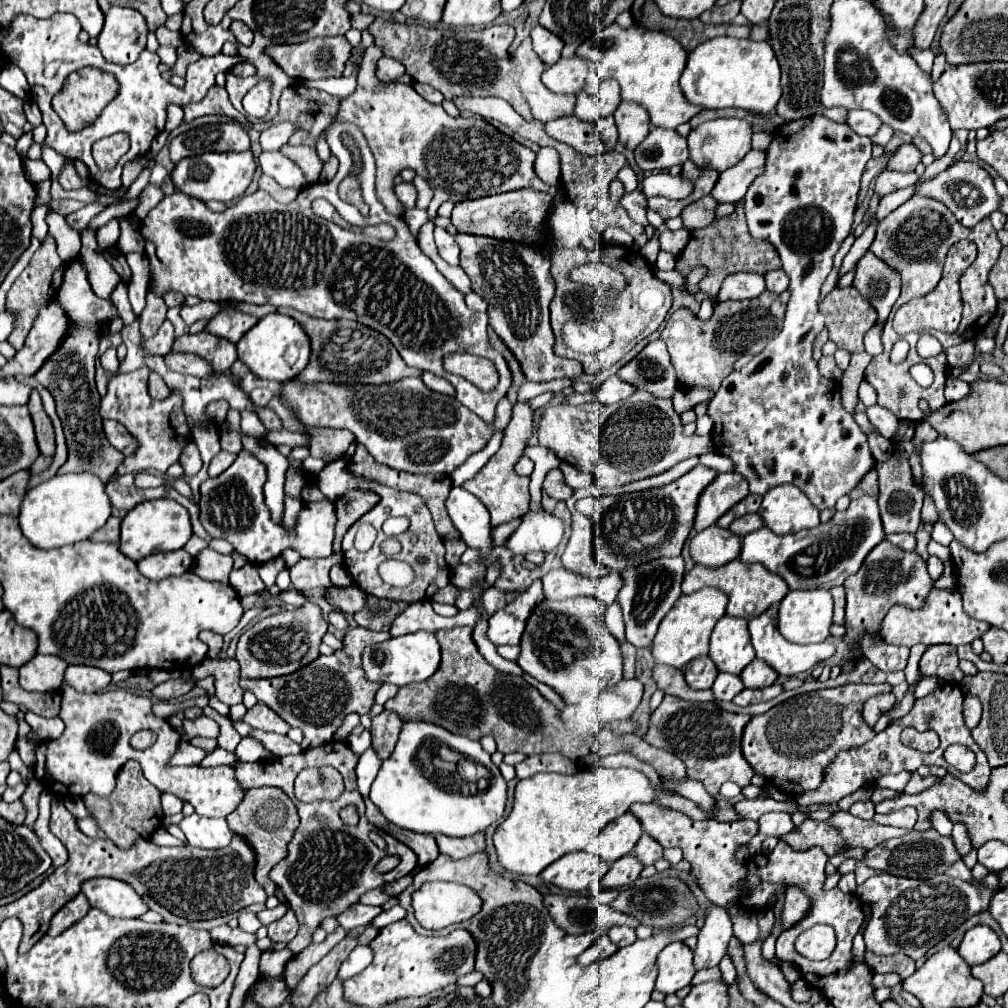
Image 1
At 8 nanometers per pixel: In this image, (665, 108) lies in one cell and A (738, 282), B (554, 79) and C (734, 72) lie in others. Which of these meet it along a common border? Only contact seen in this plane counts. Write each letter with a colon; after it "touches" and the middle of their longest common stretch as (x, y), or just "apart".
A: apart
B: touches (583, 58)
C: touches (681, 87)

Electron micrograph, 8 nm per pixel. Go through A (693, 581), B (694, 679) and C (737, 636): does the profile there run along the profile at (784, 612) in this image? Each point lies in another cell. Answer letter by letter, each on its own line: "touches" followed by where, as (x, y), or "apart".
A: touches (783, 597)
B: apart
C: apart

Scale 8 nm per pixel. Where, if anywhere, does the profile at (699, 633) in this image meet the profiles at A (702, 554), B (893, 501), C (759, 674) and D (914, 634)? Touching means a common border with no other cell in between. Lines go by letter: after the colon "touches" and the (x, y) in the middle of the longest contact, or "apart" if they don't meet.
A: apart
B: apart
C: apart
D: apart

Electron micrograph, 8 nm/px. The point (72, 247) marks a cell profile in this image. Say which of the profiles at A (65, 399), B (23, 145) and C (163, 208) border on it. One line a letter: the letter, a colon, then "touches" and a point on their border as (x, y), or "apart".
A: touches (71, 259)
B: apart
C: apart

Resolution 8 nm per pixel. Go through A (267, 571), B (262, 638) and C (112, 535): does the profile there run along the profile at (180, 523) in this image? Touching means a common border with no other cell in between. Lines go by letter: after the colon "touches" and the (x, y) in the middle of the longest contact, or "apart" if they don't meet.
A: apart
B: apart
C: touches (119, 530)

